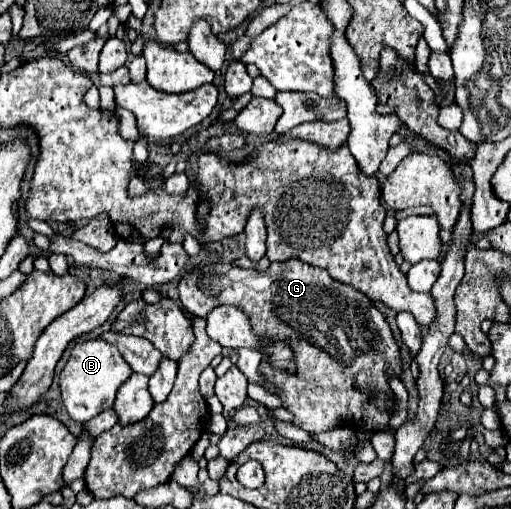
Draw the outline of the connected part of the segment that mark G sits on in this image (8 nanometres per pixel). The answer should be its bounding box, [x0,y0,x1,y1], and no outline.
[179,258,403,434]

